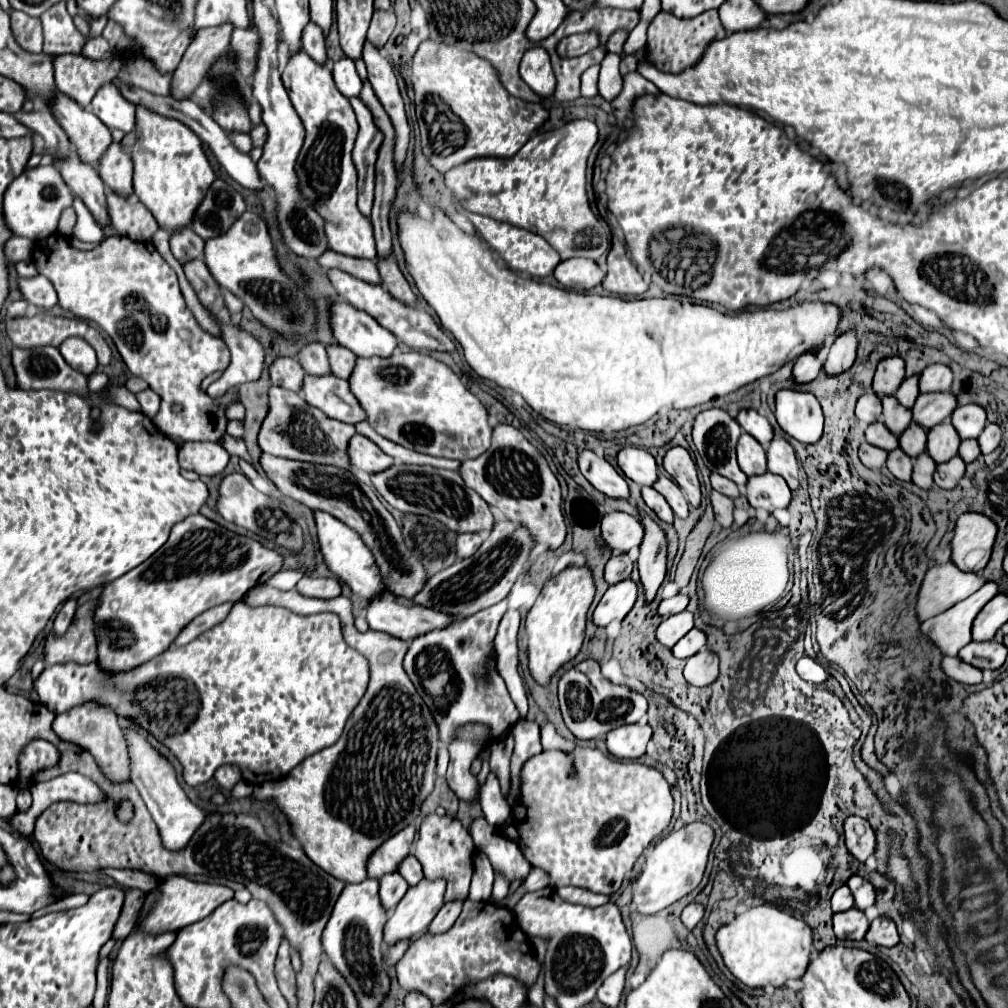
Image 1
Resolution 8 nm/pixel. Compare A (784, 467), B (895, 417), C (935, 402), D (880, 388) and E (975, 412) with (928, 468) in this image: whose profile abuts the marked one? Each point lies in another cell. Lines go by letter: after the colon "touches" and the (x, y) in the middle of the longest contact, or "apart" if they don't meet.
A: apart
B: apart
C: apart
D: apart
E: apart

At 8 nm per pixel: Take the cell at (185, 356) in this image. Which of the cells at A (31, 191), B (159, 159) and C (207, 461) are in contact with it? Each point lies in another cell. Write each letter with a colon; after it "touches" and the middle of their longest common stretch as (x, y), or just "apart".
A: touches (47, 236)
B: touches (148, 209)
C: touches (201, 441)

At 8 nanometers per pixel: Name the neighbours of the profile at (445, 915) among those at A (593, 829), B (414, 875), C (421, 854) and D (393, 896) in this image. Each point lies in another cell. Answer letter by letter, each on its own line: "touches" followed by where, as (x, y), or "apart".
A: apart
B: apart
C: touches (453, 901)
D: apart

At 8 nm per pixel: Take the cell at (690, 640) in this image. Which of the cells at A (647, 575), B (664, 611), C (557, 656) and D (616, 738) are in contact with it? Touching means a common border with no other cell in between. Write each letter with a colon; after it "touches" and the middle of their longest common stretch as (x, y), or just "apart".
A: apart
B: apart
C: apart
D: apart

